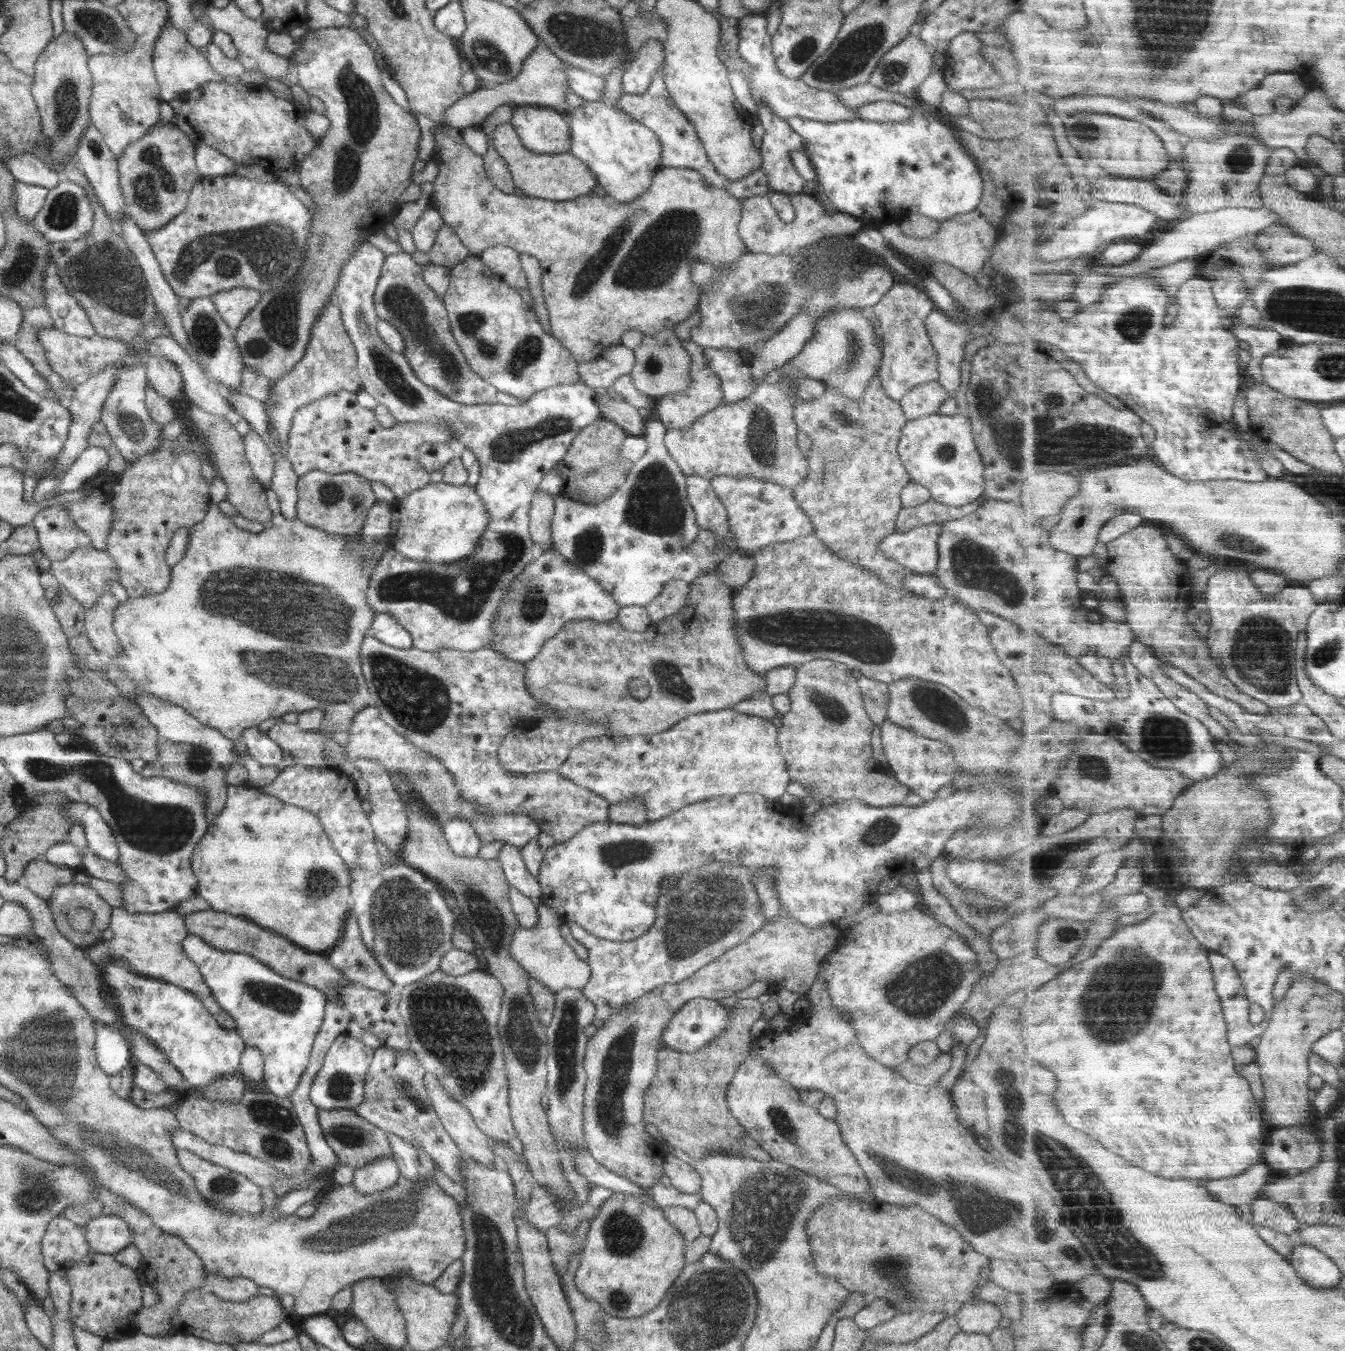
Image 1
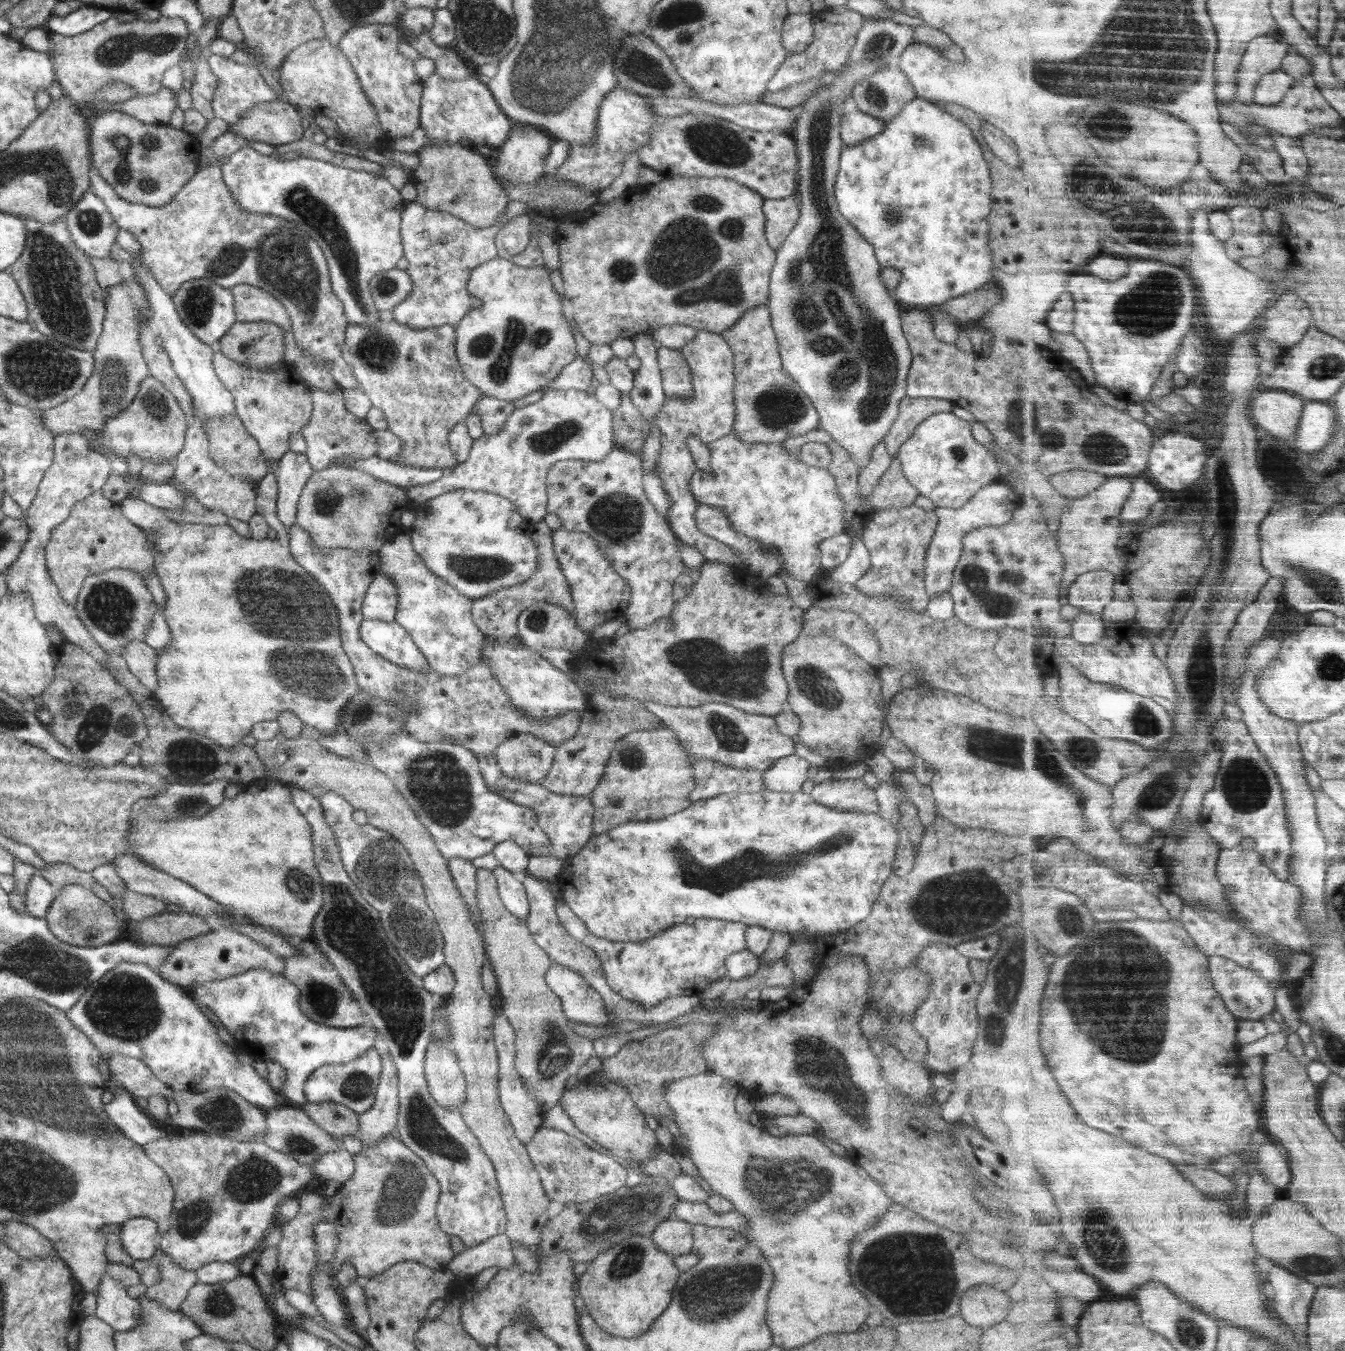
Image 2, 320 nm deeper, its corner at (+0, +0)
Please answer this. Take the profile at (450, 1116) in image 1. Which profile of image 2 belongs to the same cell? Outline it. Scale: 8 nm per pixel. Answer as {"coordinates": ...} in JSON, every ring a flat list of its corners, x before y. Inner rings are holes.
{"coordinates":[[434,1039,425,1052,425,1079,439,1105,445,1109,461,1109,467,1084,457,1056]]}

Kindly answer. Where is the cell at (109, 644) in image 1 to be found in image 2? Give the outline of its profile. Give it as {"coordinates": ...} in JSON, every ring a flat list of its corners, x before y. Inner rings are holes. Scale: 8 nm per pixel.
{"coordinates":[[133,640,124,648,122,655,132,674,143,684,148,691,158,689,156,672,157,654,145,641]]}

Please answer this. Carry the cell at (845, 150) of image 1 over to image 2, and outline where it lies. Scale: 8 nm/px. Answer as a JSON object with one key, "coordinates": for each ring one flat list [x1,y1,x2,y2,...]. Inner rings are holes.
{"coordinates":[[916,96,876,136,856,146,843,145,835,203,838,213,874,248,881,269,894,268,902,273,892,293,898,304,932,309,950,298,995,284,988,246,991,190,989,166,972,131,937,104]]}

